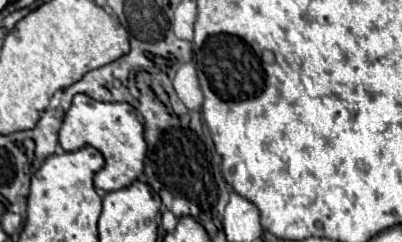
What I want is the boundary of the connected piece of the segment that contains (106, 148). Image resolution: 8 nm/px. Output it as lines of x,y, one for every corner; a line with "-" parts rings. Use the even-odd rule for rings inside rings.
77,94
59,130
59,144
65,152
75,152
83,146
97,148
105,158
105,166
95,176
95,188
103,192
113,192
131,186
143,174
147,152
143,132
143,124
133,112
133,106
125,102
97,102
85,94

